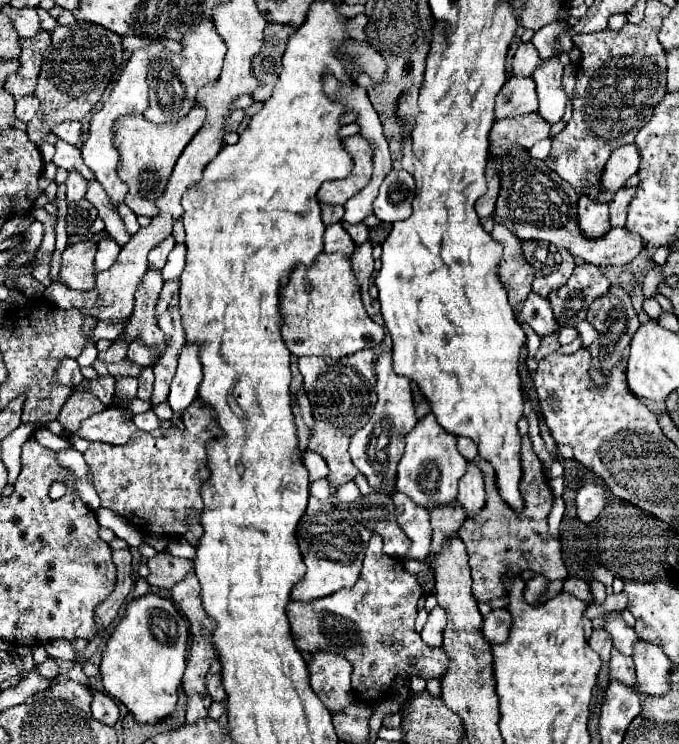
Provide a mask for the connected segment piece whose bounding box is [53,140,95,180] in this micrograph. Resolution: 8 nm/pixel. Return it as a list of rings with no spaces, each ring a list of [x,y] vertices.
[[[59,140],[55,144],[57,152],[55,152],[55,158],[53,162],[59,166],[59,168],[65,168],[65,170],[77,170],[85,180],[95,180],[95,174],[91,174],[91,170],[87,170],[83,158],[81,158],[81,152],[77,146],[71,146],[63,140]]]

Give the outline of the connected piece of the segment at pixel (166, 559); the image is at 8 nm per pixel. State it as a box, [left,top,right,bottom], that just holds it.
[149,554,195,590]

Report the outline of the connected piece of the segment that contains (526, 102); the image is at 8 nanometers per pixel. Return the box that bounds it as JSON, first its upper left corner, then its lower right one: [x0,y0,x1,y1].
[495,76,539,120]

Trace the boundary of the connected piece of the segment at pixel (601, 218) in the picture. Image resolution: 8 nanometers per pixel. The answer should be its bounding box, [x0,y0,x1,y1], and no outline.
[579,198,611,238]

